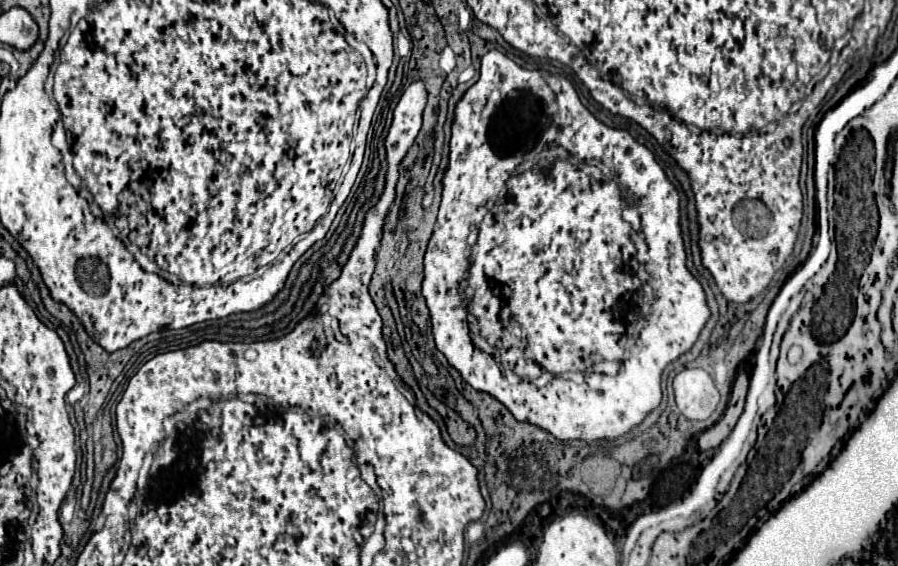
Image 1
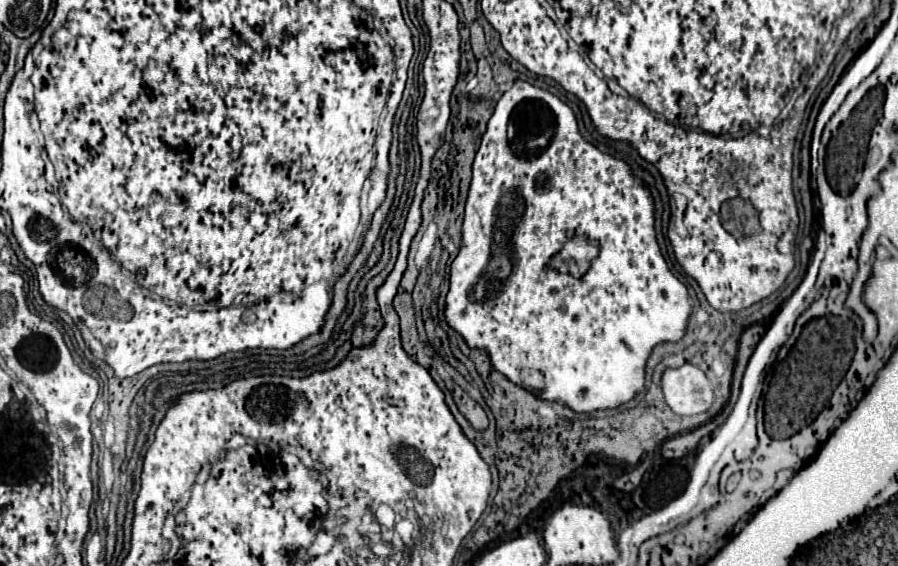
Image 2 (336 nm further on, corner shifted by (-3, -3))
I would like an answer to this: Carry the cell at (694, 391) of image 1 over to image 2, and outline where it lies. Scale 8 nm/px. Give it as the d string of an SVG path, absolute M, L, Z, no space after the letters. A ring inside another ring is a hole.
M695 365L667 369L661 379L665 403L677 415L699 415L713 405L713 387L705 373Z

